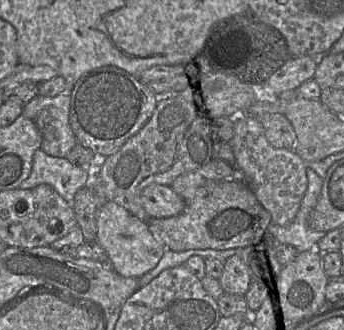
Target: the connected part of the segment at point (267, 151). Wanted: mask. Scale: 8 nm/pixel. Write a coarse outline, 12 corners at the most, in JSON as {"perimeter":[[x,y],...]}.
{"perimeter":[[253,116],[235,117],[245,181],[277,225],[291,224],[308,163],[272,146]]}

